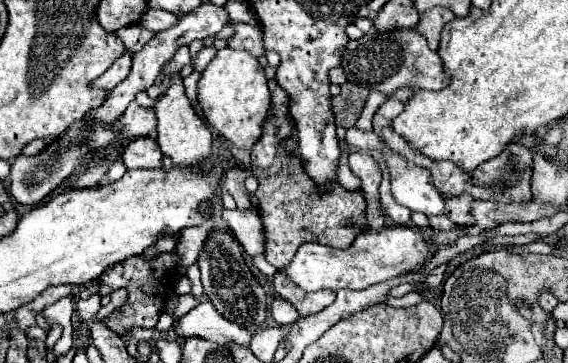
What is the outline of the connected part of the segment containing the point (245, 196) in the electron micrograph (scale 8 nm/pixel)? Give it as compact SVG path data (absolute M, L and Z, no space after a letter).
M242 168L228 170L226 178L224 178L224 188L232 194L238 210L242 210L242 212L254 208L254 204L250 202L250 192L244 186L244 180L246 180L246 170L242 170Z

